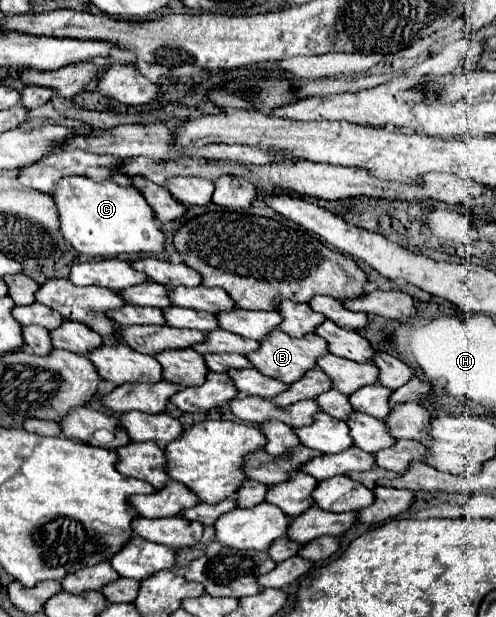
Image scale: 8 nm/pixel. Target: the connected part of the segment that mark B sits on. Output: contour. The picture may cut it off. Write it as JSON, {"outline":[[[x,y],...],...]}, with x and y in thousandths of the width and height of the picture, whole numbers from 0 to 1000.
{"outline":[[[550,535],[542,541],[542,548],[526,551],[522,567],[514,567],[506,574],[494,574],[494,577],[510,590],[510,596],[518,596],[522,603],[583,622],[583,619],[599,619],[599,613],[607,613],[607,606],[615,606],[615,600],[635,596],[635,583],[647,574],[659,574],[659,554],[647,545],[619,541],[611,548],[591,548],[591,545],[579,545],[567,535]]]}

